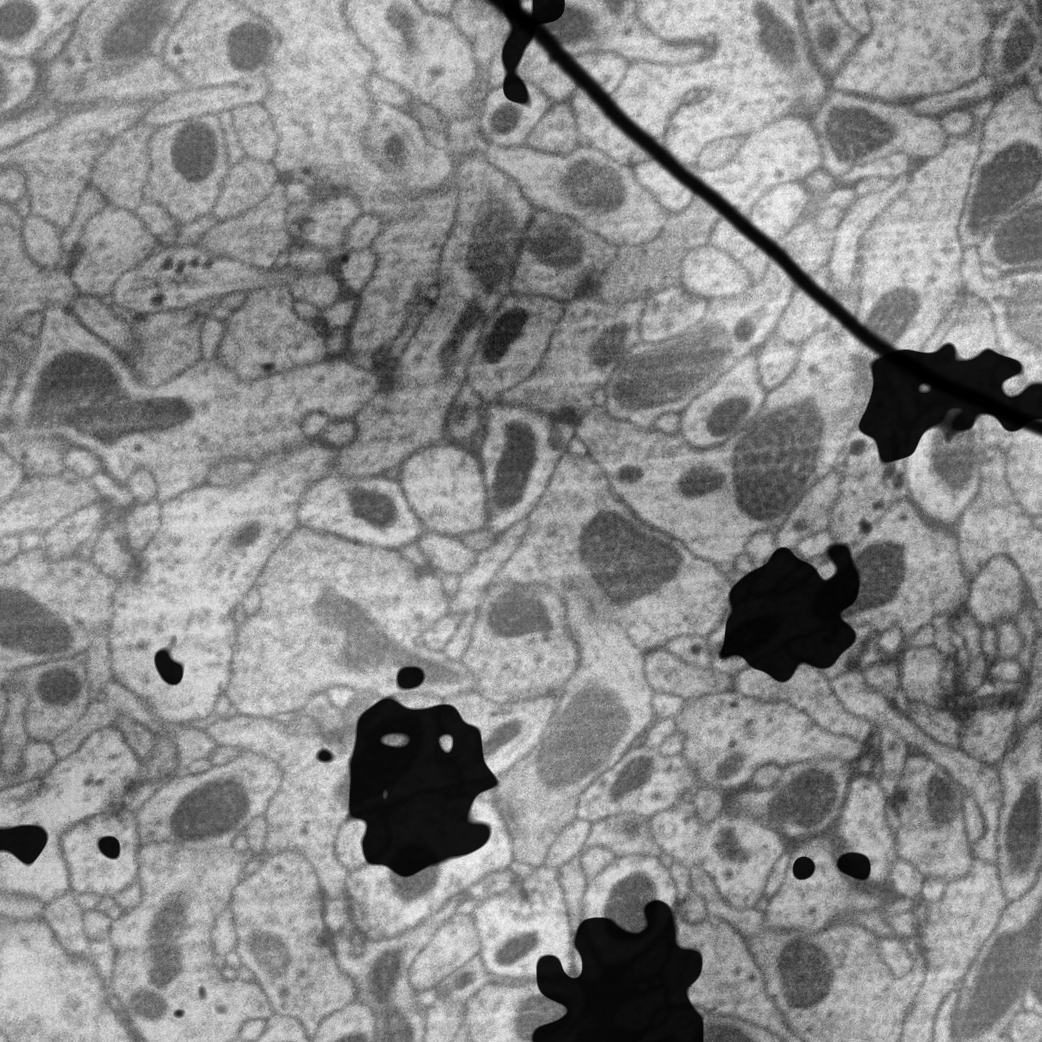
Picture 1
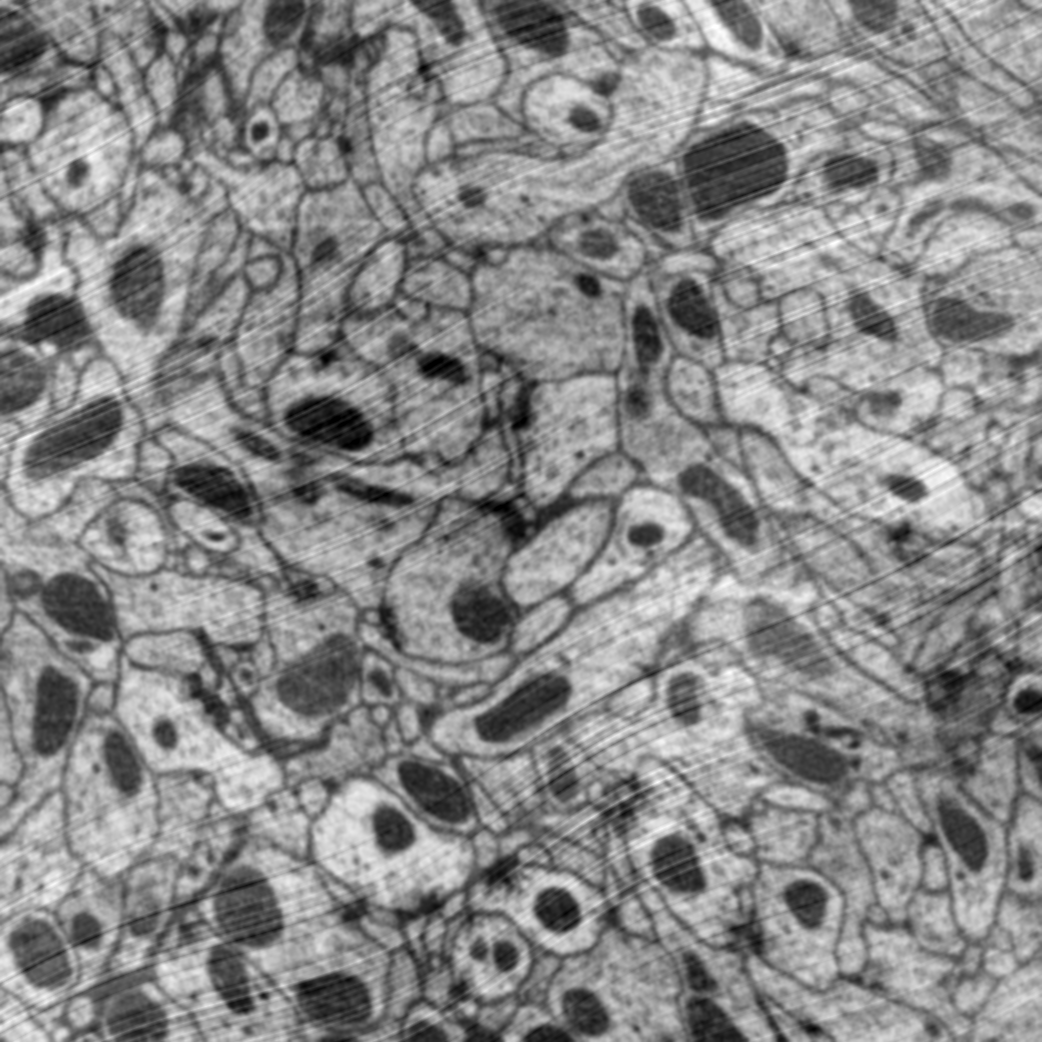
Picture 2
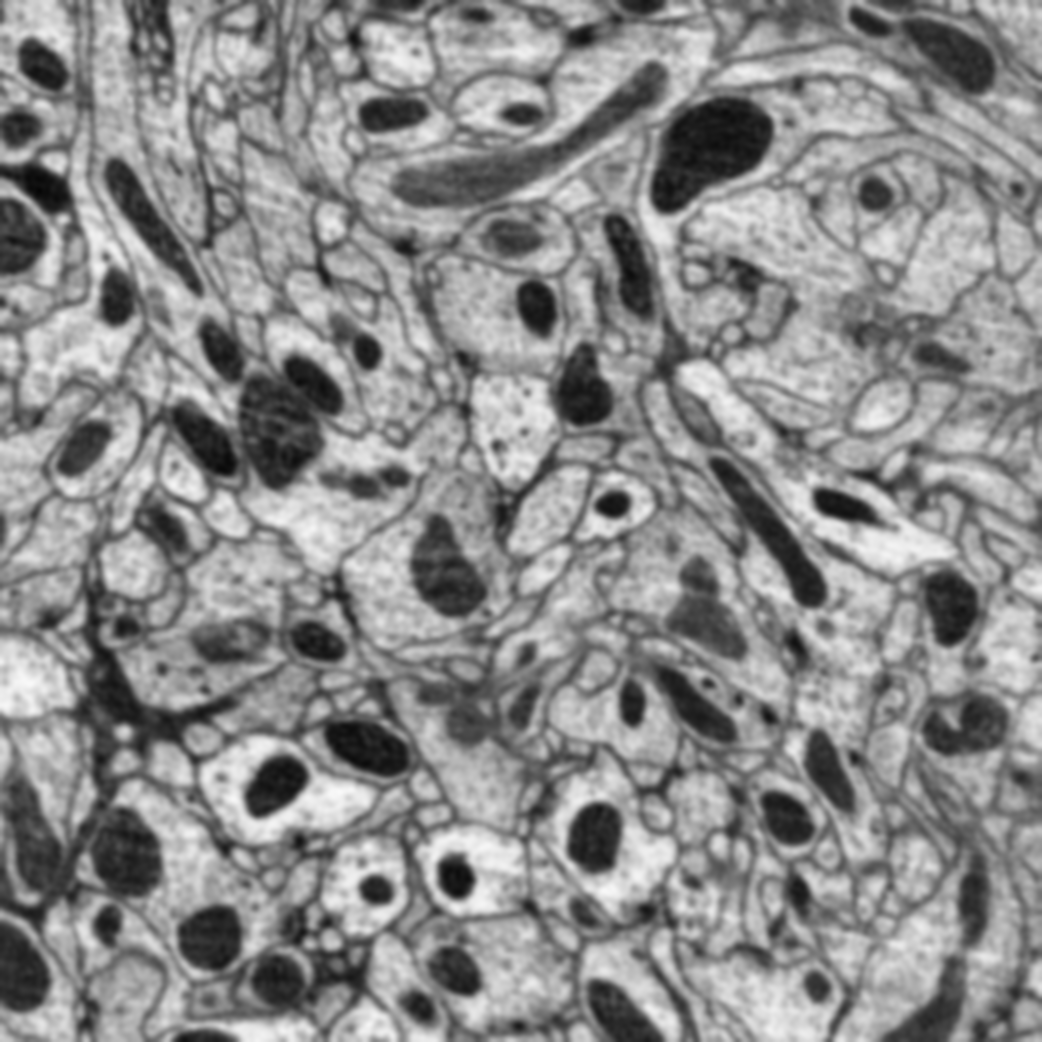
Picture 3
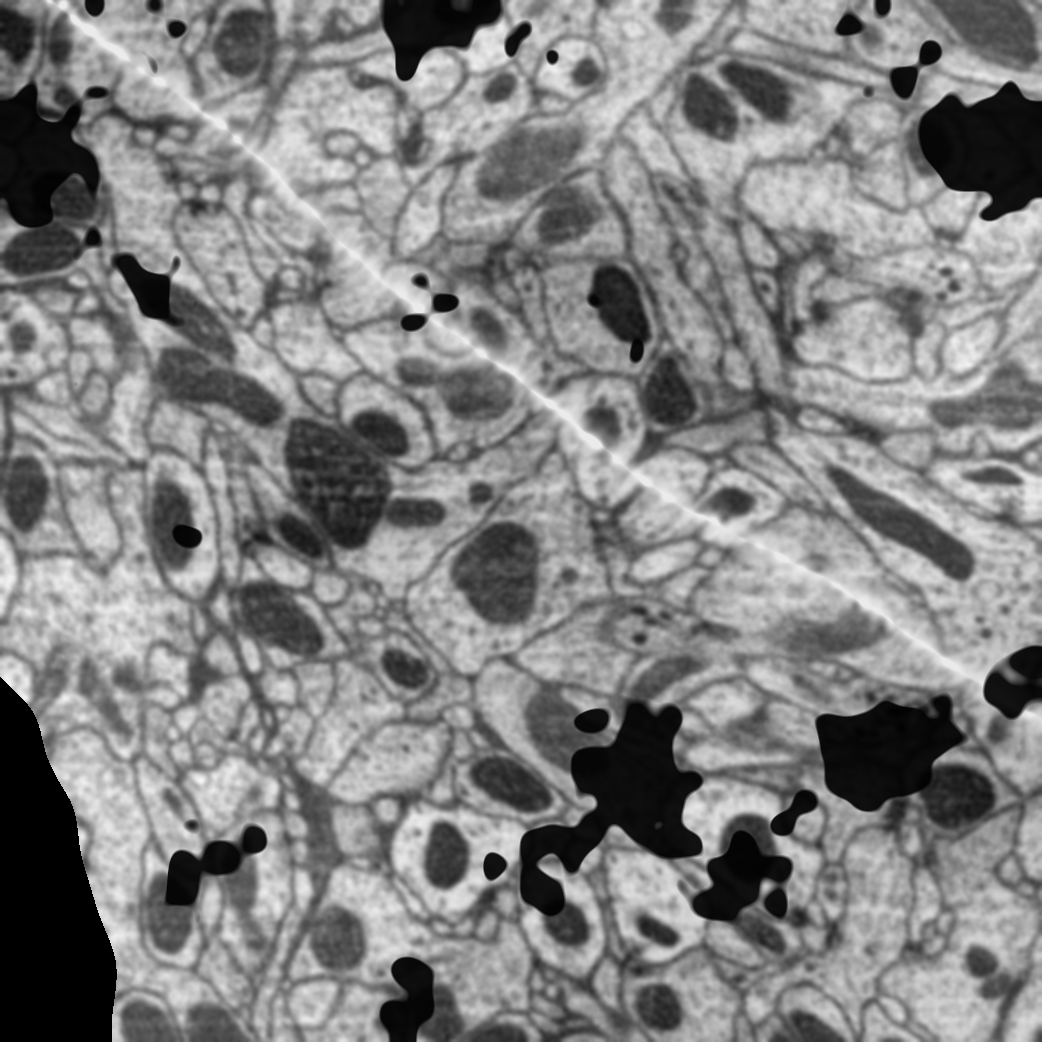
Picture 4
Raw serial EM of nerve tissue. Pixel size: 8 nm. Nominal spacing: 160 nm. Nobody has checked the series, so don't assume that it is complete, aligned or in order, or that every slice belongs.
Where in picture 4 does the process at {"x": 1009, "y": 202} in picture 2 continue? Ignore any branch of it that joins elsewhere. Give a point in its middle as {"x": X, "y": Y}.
{"x": 950, "y": 211}

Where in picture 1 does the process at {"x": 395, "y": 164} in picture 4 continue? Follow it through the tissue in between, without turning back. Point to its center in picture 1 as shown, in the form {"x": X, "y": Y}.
{"x": 636, "y": 272}

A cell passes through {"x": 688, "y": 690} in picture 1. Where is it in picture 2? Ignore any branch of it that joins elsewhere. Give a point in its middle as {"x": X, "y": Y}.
{"x": 353, "y": 747}

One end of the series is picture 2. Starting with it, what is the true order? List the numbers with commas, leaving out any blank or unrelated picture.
2, 3, 4, 1

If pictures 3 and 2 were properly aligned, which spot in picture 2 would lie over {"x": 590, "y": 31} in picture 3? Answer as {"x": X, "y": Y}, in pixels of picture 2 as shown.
{"x": 624, "y": 51}

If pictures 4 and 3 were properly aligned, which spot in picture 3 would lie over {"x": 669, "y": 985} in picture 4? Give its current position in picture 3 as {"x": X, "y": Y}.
{"x": 460, "y": 950}

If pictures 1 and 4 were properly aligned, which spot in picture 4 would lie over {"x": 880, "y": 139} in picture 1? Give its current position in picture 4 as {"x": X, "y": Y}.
{"x": 200, "y": 155}

